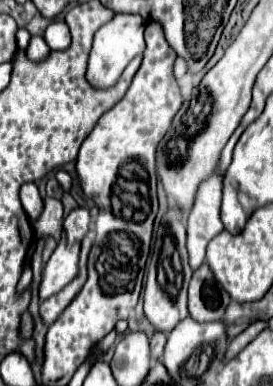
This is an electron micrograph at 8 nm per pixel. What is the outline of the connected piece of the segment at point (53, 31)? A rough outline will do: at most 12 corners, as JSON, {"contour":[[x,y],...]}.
{"contour":[[61,20],[47,26],[43,34],[51,50],[67,50],[69,26]]}

